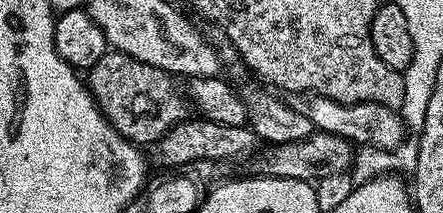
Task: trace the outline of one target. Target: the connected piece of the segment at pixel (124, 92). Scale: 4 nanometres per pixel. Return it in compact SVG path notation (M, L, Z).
M108 49L96 65L92 65L89 71L85 72L84 82L90 89L90 96L96 101L101 109L102 116L121 133L125 139L135 145L153 145L158 139L168 133L178 123L191 118L192 104L184 94L181 86L177 87L175 76L164 69L156 69L144 61L136 61L136 57L128 57L128 53Z

